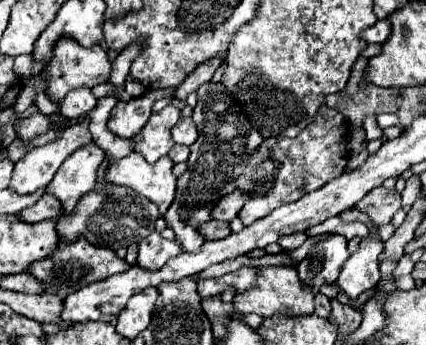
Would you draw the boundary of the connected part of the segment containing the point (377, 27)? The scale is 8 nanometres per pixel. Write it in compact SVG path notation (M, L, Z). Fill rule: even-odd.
M386 19L374 23L372 27L368 27L366 31L360 33L360 39L364 39L366 43L384 43L390 35L390 23Z

